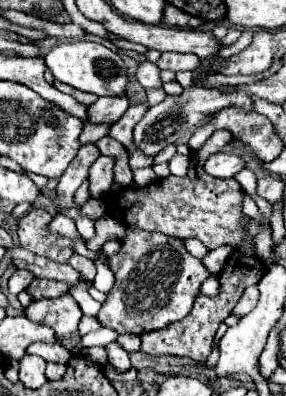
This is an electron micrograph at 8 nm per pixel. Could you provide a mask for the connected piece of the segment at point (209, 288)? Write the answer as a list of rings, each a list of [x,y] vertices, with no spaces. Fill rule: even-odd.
[[[209,276],[201,284],[201,294],[209,296],[209,298],[217,298],[217,294],[219,294],[219,280],[217,280],[217,276]]]

